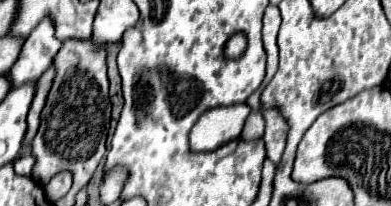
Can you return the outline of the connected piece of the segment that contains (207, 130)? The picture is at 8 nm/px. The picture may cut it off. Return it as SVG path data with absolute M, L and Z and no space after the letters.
M246 104L210 108L190 130L190 150L212 152L218 146L224 146L226 142L238 138L248 114L250 108Z

